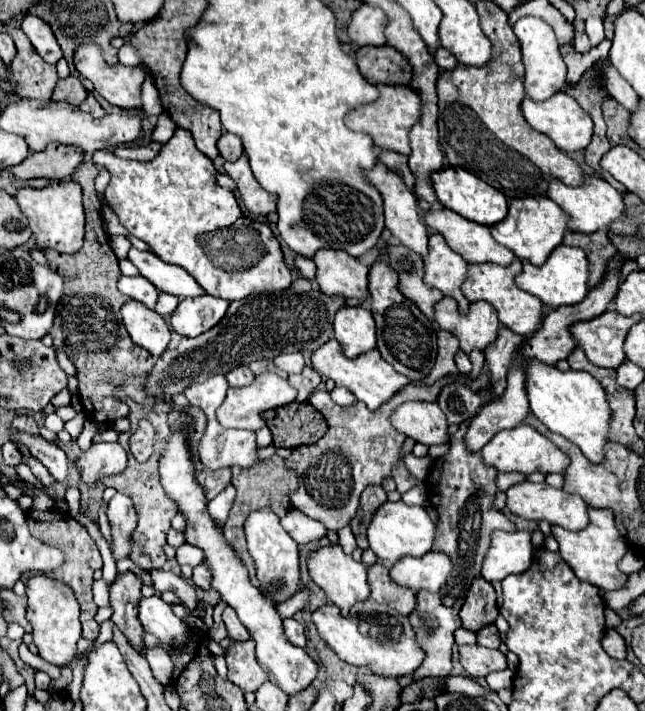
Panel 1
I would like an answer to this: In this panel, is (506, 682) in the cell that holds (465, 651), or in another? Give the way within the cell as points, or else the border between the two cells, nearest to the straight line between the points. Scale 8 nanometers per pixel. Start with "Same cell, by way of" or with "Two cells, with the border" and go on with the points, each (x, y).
Two cells, with the border (485, 678), (488, 674), (490, 674), (490, 672), (505, 670), (507, 667)

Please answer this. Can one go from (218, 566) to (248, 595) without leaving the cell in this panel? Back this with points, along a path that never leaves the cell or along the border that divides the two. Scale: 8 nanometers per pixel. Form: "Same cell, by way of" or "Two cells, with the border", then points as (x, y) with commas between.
Same cell, by way of (230, 583)

